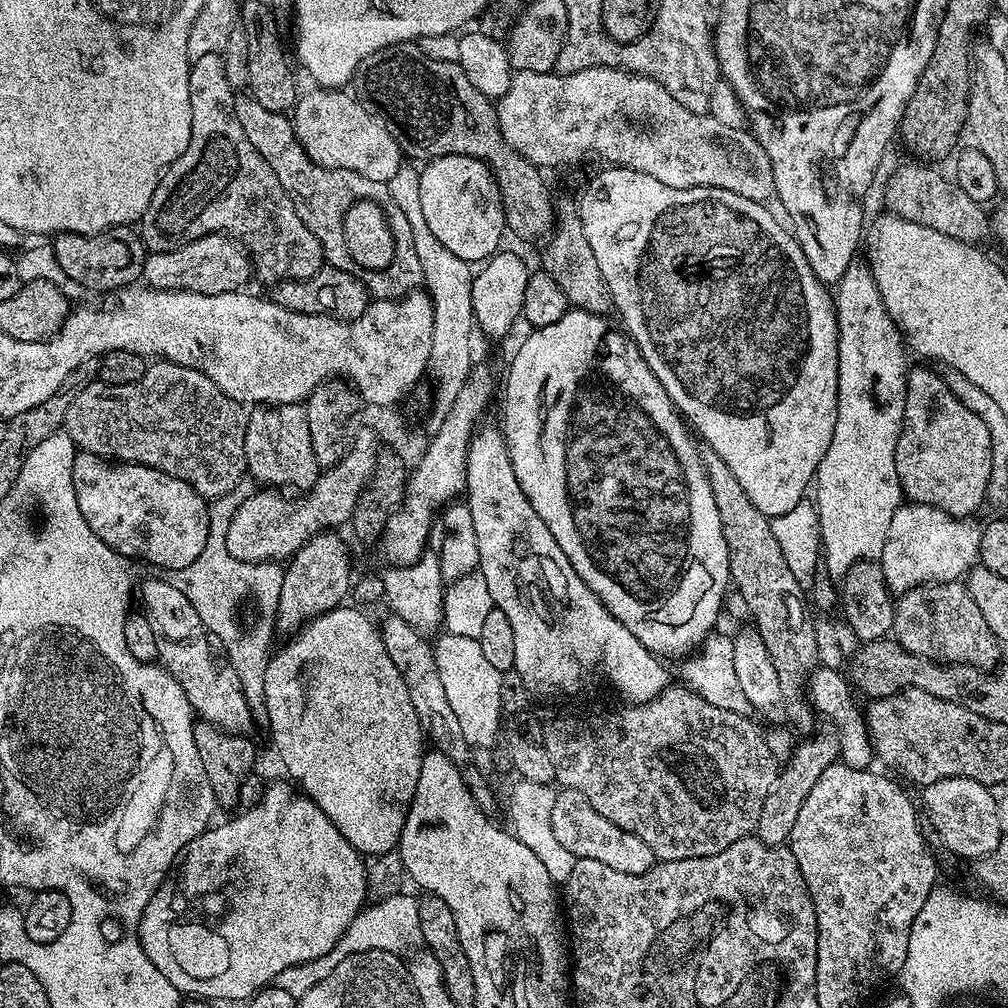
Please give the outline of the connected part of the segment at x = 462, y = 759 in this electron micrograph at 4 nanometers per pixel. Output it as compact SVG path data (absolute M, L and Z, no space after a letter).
M388 614L384 621L379 621L380 637L386 646L386 654L394 666L398 666L398 674L406 682L406 690L410 690L410 702L414 702L414 710L426 729L427 739L431 747L437 752L446 754L450 762L461 766L467 765L470 747L466 738L462 736L462 729L458 723L457 715L446 698L445 687L442 686L441 675L435 662L435 650L430 640L423 637L408 625L402 618Z

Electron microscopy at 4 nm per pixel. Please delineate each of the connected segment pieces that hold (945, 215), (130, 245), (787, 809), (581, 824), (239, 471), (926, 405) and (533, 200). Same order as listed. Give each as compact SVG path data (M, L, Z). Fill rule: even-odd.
M912 162L916 164L908 164L905 168L900 168L888 180L888 189L884 192L884 200L887 211L892 212L896 216L900 216L904 220L910 222L918 222L922 226L930 226L930 230L938 230L942 234L946 234L955 240L961 240L963 244L971 244L973 246L983 245L983 240L990 236L990 216L986 211L985 205L974 202L974 198L969 198L967 194L962 194L962 190L951 179L948 180L939 172L939 167L925 166L920 162Z
M132 226L107 228L93 236L79 236L73 232L61 232L51 241L58 266L73 285L81 284L96 294L112 294L118 288L135 285L144 275L146 249L139 231Z
M816 730L807 738L795 745L792 755L783 761L782 767L777 771L774 782L770 782L770 790L766 793L766 802L762 802L762 814L758 814L756 839L764 844L787 845L790 830L794 830L794 821L798 819L798 810L802 810L802 802L806 802L806 794L810 794L810 786L818 782L818 774L826 770L826 766L837 763L838 754L842 749L840 741L835 735Z
M560 788L557 791L554 810L550 813L550 826L558 842L562 842L562 846L566 846L566 850L570 850L570 854L577 860L594 858L594 862L603 862L613 870L622 870L622 874L642 874L654 863L650 846L646 846L642 838L602 818L602 814L598 814L598 810L594 810L594 806L590 806L590 802L586 802L578 790Z
M163 361L164 376L146 374L137 384L114 386L89 382L66 410L63 431L68 433L81 452L102 456L112 462L144 464L157 468L191 486L199 496L211 502L234 490L245 479L246 426L245 405L222 394L210 378L198 368Z
M911 369L907 378L904 421L894 450L900 491L911 503L933 504L951 516L971 517L988 499L992 446L986 422L962 406L939 371Z
M412 42L406 44L391 44L382 50L378 50L374 54L370 54L356 67L354 85L355 84L356 89L354 89L354 92L360 103L363 104L368 111L379 113L384 121L386 130L390 130L390 134L398 142L400 151L405 157L413 156L414 159L420 160L419 162L427 162L429 160L436 160L440 156L462 154L463 156L473 156L482 162L486 162L488 164L488 169L492 172L492 177L496 179L496 185L500 191L500 201L504 203L504 222L507 231L511 233L511 235L513 232L516 236L541 236L541 238L547 237L549 233L551 233L554 227L554 196L553 193L548 193L548 184L542 177L540 177L540 175L542 175L541 169L537 167L537 165L531 164L526 157L522 154L518 154L518 150L514 150L506 141L504 141L504 135L498 126L498 118L496 117L496 109L493 101L487 98L487 96L482 95L478 89L474 88L474 85L470 83L469 78L466 78L462 66L458 64L457 61L451 60L450 62L438 62L434 58L425 56L424 51Z

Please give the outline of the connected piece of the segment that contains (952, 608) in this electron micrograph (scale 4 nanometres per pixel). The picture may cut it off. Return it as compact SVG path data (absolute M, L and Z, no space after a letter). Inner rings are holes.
M947 580L919 584L909 592L899 593L895 606L891 635L897 644L910 650L910 654L950 664L969 664L985 670L997 667L1002 651L1000 639L990 626L986 626L986 618L982 618L974 598L970 598L967 583Z

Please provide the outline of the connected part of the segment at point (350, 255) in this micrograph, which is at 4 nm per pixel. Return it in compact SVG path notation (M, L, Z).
M250 94L237 95L236 117L238 122L242 122L242 130L246 130L246 138L250 138L254 150L258 150L260 157L272 167L278 182L282 182L282 186L292 197L298 210L298 218L302 218L302 222L310 226L314 238L318 238L325 261L331 267L346 270L355 276L361 275L360 260L352 249L352 234L344 228L344 219L359 200L365 200L366 203L380 208L380 225L375 228L372 224L360 224L356 228L357 234L368 240L375 236L380 240L389 240L393 248L392 261L381 272L363 273L364 287L376 298L399 298L423 285L422 262L418 262L418 254L414 250L410 222L406 222L406 214L398 210L398 202L390 198L387 184L374 182L354 170L323 168L321 164L315 164L304 153L291 119L283 112L266 110L262 102L258 102Z

